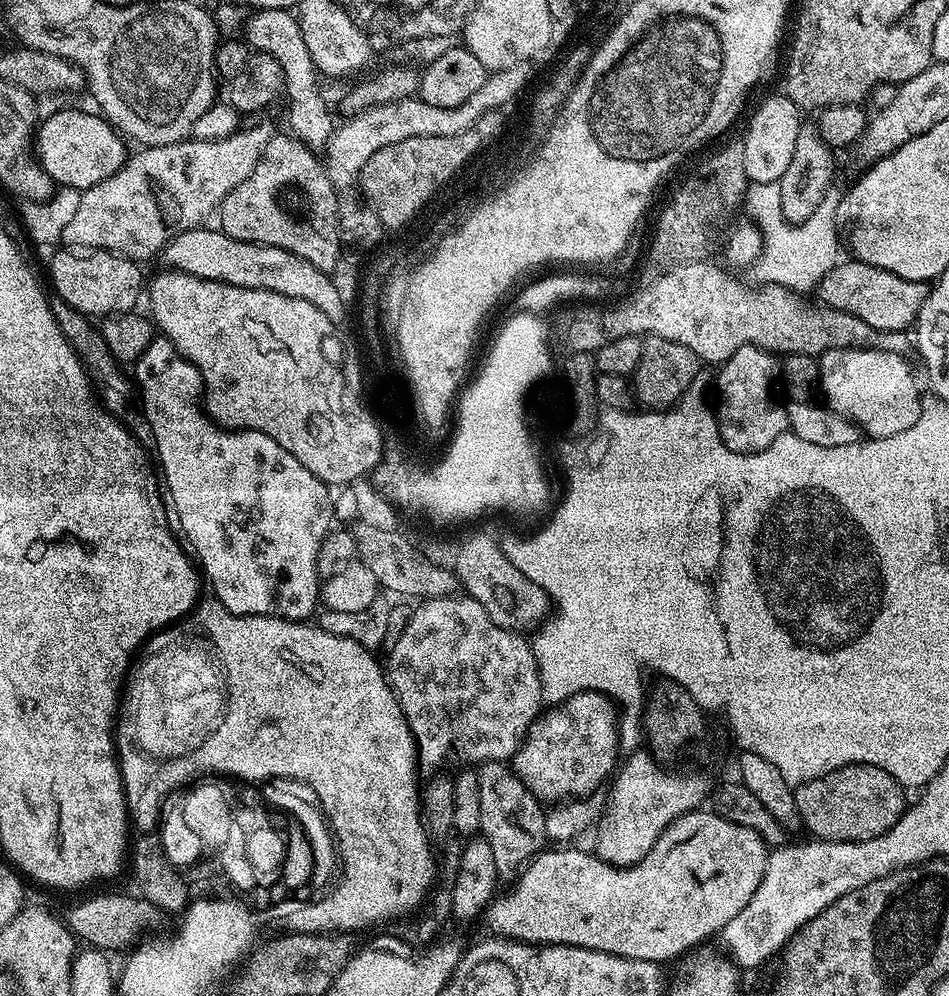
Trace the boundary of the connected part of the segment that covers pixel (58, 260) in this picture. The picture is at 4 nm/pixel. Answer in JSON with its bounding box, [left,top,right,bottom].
[52,250,145,318]

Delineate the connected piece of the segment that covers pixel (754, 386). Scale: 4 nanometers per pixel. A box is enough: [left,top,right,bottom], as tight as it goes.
[715,344,789,454]

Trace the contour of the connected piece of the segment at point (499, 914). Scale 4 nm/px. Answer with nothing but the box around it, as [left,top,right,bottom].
[486,810,770,962]

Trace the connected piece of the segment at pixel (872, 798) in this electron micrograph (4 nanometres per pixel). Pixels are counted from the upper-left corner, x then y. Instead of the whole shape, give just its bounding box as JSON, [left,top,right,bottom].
[795,764,906,844]

